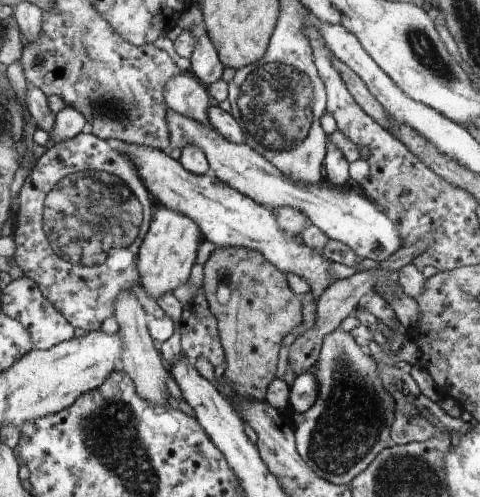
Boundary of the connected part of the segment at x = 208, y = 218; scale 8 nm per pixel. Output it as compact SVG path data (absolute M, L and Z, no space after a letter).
M120 140L110 141L116 150L126 152L139 168L140 176L147 184L156 203L171 210L178 210L189 218L195 219L205 235L205 239L212 242L216 248L250 248L258 250L283 273L296 274L306 278L312 286L315 302L337 280L330 275L330 261L323 252L312 250L298 235L292 235L284 230L278 221L274 210L268 210L254 199L242 192L236 191L222 179L209 175L198 175L188 171L179 160L174 160L162 150L148 146L128 144Z

